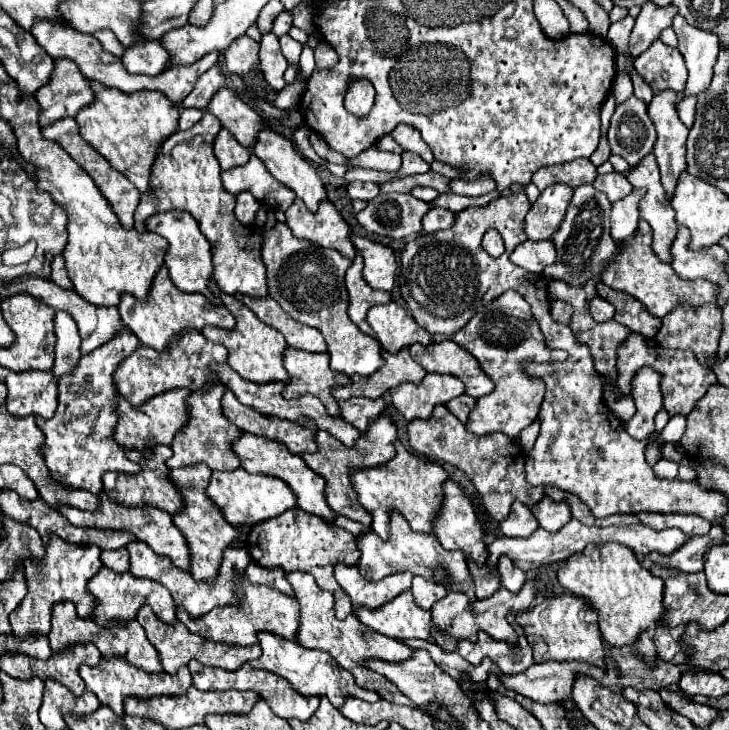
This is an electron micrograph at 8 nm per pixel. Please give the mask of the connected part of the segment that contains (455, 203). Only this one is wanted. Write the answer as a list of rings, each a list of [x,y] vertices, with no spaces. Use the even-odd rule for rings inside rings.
[[[494,190],[494,192],[490,192],[490,194],[484,194],[484,196],[478,196],[478,198],[468,198],[468,196],[458,196],[458,194],[448,192],[448,194],[440,194],[432,204],[434,204],[434,206],[448,208],[448,210],[452,210],[452,212],[462,212],[462,210],[466,210],[468,206],[486,206],[490,200],[494,200],[494,198],[498,198],[498,196],[500,196],[498,190]]]

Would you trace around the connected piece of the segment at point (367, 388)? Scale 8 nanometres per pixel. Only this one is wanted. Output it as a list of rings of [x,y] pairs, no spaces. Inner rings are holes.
[[[402,348],[398,354],[390,354],[382,350],[384,366],[378,368],[372,376],[368,376],[364,382],[352,382],[350,386],[334,386],[332,396],[336,400],[348,400],[352,396],[366,396],[366,398],[380,398],[390,388],[400,386],[402,382],[416,382],[424,378],[424,368],[416,364],[408,352],[408,348]]]

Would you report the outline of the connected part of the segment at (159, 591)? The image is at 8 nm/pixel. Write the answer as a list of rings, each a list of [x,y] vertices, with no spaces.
[[[100,568],[100,572],[88,582],[88,592],[92,592],[90,596],[96,600],[96,608],[100,608],[100,614],[92,616],[92,620],[96,620],[102,626],[108,626],[110,622],[124,622],[126,624],[128,620],[134,620],[138,608],[144,604],[154,608],[156,616],[160,620],[164,620],[166,624],[176,622],[176,604],[174,604],[170,592],[162,584],[156,584],[154,580],[136,578],[130,572],[120,574],[110,568]]]

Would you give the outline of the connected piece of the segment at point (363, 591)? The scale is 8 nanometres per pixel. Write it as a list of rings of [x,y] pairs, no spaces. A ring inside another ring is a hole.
[[[336,564],[336,582],[350,596],[354,608],[380,608],[382,604],[396,598],[400,592],[411,588],[413,575],[410,572],[396,573],[380,581],[364,580],[356,566]]]

